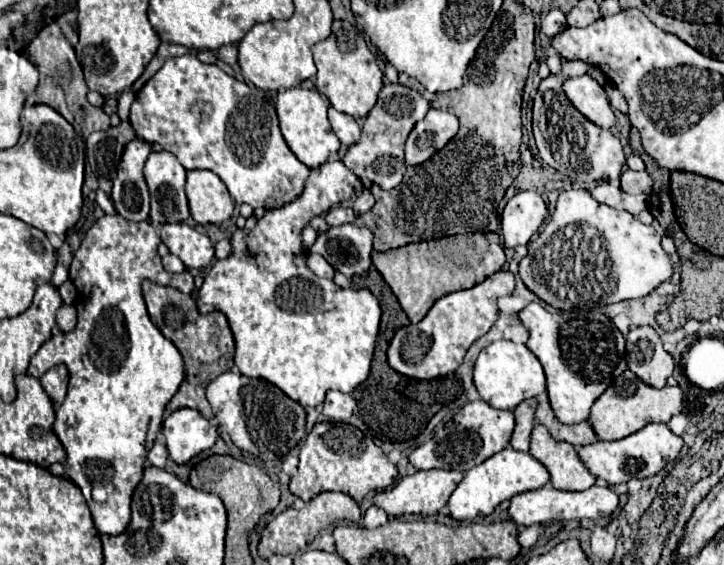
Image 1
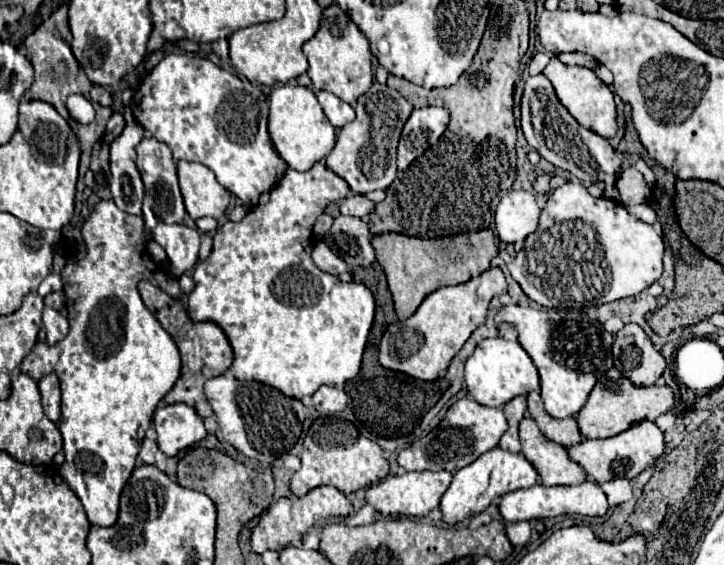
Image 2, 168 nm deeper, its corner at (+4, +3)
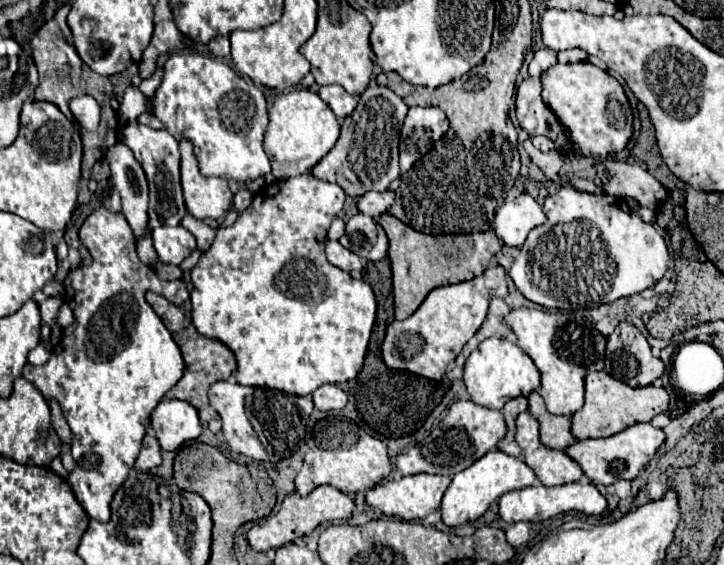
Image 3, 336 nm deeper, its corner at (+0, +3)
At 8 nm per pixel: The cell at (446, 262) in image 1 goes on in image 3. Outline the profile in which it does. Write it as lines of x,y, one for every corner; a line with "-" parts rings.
384,213
380,217
380,227
384,227
390,247
390,267
394,281
394,309
396,319
408,319
426,299
426,295
442,285
464,281
464,259
468,259
468,247
474,243
472,235
426,235
418,233
396,217

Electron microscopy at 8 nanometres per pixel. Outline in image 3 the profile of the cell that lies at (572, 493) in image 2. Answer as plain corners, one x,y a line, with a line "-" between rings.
576,481
576,483
566,483
558,487
546,487
546,485
532,485
524,487
518,491
510,491
500,497
500,517
506,523
516,523
516,521
544,521
550,517
556,517
560,513
568,511
580,511
586,515
602,515
606,509
606,499
604,495
596,489
596,485
588,481

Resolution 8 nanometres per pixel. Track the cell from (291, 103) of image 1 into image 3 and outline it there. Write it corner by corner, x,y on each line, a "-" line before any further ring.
310,89
282,91
268,109
270,125
264,137
264,149
272,159
276,179
290,179
310,171
338,141
340,125
332,109

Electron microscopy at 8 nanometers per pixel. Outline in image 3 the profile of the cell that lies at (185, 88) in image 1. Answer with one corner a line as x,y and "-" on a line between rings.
172,53
164,63
162,83
152,97
152,113
176,141
188,139
194,145
202,175
248,185
272,171
272,161
264,151
266,99
226,63
198,53

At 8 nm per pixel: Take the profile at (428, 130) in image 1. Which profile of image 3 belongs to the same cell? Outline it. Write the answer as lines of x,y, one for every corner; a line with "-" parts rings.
410,107
400,133
400,169
408,171
448,131
448,117
440,107

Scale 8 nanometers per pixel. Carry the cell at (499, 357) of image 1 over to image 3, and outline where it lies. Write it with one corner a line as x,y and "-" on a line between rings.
484,339
476,351
466,359
464,365
464,385
470,393
470,399
488,409
502,409
506,401
514,397
528,397
540,387
540,371
534,361
514,343
506,339

